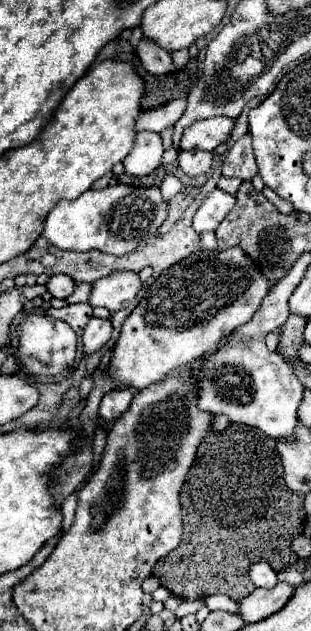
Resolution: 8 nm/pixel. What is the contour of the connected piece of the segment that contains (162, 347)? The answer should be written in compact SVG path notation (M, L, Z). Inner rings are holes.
M199 250L169 266L143 294L137 308L123 322L121 336L115 344L115 354L109 362L111 376L133 388L147 388L161 382L169 372L179 370L197 358L213 352L237 326L247 324L259 310L263 298L271 290L271 282L259 272L257 264L241 250Z

